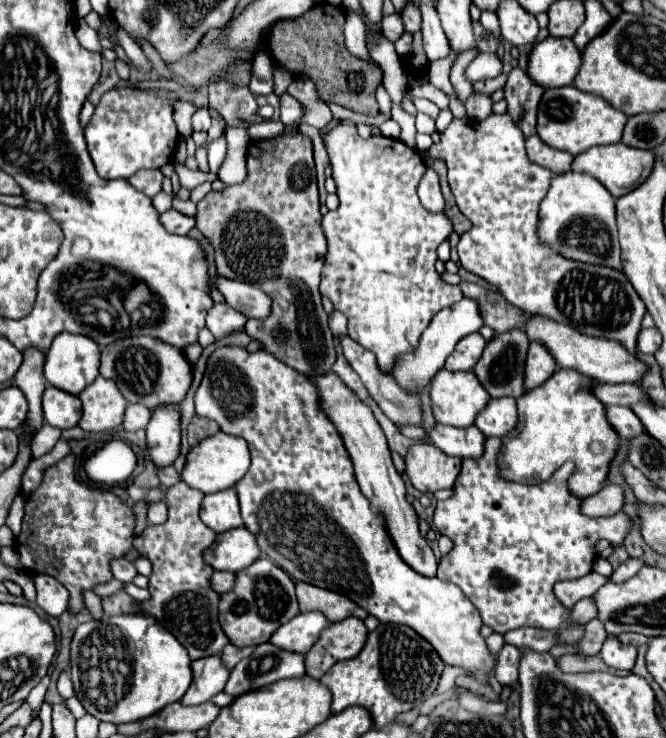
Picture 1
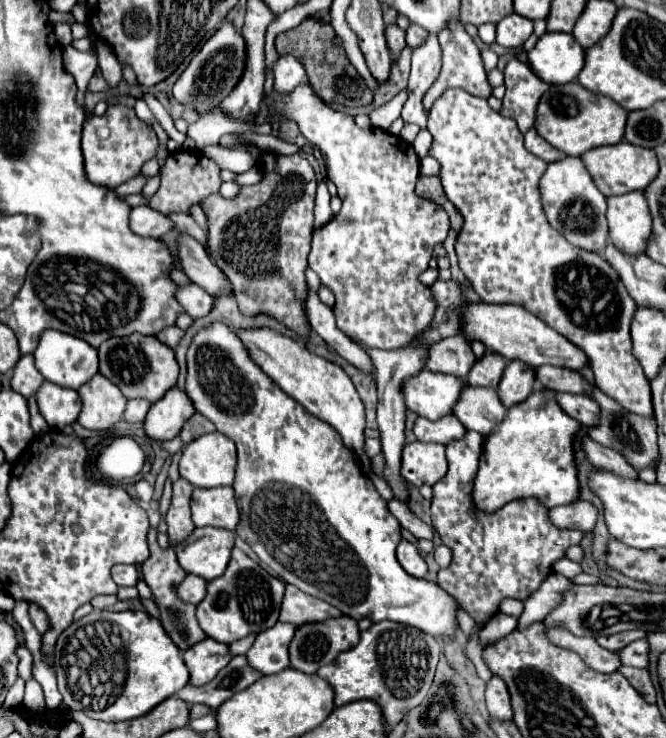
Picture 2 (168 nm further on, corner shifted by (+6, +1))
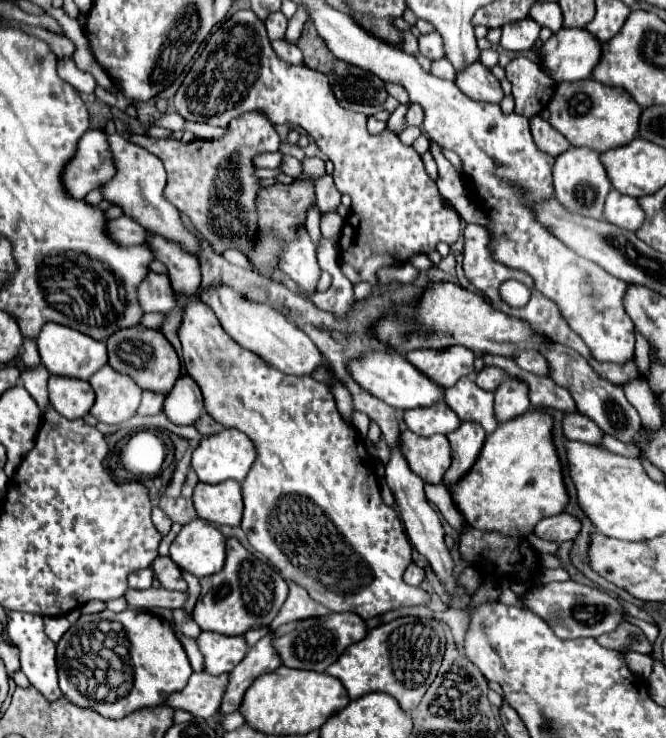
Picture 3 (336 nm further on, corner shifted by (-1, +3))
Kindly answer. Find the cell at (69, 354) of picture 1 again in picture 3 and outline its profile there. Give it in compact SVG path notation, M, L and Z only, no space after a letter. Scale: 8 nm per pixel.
M53 321L43 325L43 329L37 337L37 345L39 345L41 363L53 375L89 379L97 369L101 369L107 363L107 349L105 349L103 341L95 341L91 337L85 337L83 333L77 333L75 329L69 329L65 325L57 325Z

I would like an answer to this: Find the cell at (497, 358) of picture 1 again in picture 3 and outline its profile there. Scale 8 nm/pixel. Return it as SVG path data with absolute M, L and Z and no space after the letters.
M485 367L481 373L477 373L477 377L475 377L475 383L477 383L481 389L485 389L485 391L491 391L493 387L499 387L499 385L501 385L503 377L505 377L505 375L501 373L501 369Z

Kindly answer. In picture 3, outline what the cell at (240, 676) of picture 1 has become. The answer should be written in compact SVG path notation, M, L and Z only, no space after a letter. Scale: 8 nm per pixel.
M193 673L183 691L171 693L165 701L171 709L183 709L197 719L209 719L217 713L217 705L221 705L221 693L225 691L227 675L209 675L209 673Z

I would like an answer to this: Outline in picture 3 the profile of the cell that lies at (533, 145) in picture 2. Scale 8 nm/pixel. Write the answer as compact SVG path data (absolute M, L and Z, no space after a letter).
M531 117L529 125L531 125L531 135L535 139L535 145L541 151L557 157L557 155L561 155L563 151L567 151L571 147L571 143L557 129L553 129L549 125L549 121L545 121L541 117Z

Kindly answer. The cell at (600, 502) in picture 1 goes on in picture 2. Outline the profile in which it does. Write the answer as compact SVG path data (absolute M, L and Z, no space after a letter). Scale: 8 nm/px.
M574 501L570 505L554 507L550 509L550 519L558 527L566 529L580 529L580 531L592 531L598 519L598 507L590 501Z

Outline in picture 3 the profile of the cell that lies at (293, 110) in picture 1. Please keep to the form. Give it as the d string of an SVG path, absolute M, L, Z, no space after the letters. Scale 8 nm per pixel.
M281 11L272 13L265 21L265 27L270 42L276 39L282 39L287 29L288 19Z

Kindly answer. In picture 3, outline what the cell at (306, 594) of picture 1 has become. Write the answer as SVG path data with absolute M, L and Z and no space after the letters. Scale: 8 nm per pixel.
M289 583L289 597L283 603L283 607L279 609L277 617L271 621L271 629L277 629L289 621L321 617L321 615L329 615L329 609L325 609L321 603L313 601L309 597L309 593L305 593L305 589L301 589L299 585Z

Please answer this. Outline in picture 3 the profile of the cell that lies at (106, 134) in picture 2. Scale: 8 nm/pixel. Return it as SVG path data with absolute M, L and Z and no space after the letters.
M89 129L77 143L75 155L63 169L61 181L73 199L83 199L113 177L113 163L103 129Z

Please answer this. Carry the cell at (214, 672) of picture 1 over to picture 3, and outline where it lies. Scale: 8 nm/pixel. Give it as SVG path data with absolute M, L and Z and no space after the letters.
M201 633L197 645L205 657L205 671L211 675L233 671L233 667L243 661L249 649L243 635L229 637L219 633Z

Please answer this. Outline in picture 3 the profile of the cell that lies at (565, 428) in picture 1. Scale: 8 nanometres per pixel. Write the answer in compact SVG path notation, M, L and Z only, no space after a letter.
M507 377L495 391L497 431L487 435L473 467L457 483L447 487L455 507L473 529L495 531L505 537L529 537L541 517L559 515L567 505L561 463L551 441L553 419L543 411L529 411L529 407L527 389L521 381Z

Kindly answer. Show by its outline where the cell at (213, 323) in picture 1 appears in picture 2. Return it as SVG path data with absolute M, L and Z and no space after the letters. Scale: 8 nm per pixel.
M196 283L180 287L178 289L178 299L180 299L182 307L186 309L186 313L194 319L206 317L214 309L214 299L202 287L198 287Z

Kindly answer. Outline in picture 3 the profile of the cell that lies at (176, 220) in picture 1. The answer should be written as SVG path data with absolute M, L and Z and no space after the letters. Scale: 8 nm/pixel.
M117 217L105 223L105 231L111 241L121 247L129 245L143 245L145 243L145 227L137 225L131 217Z

